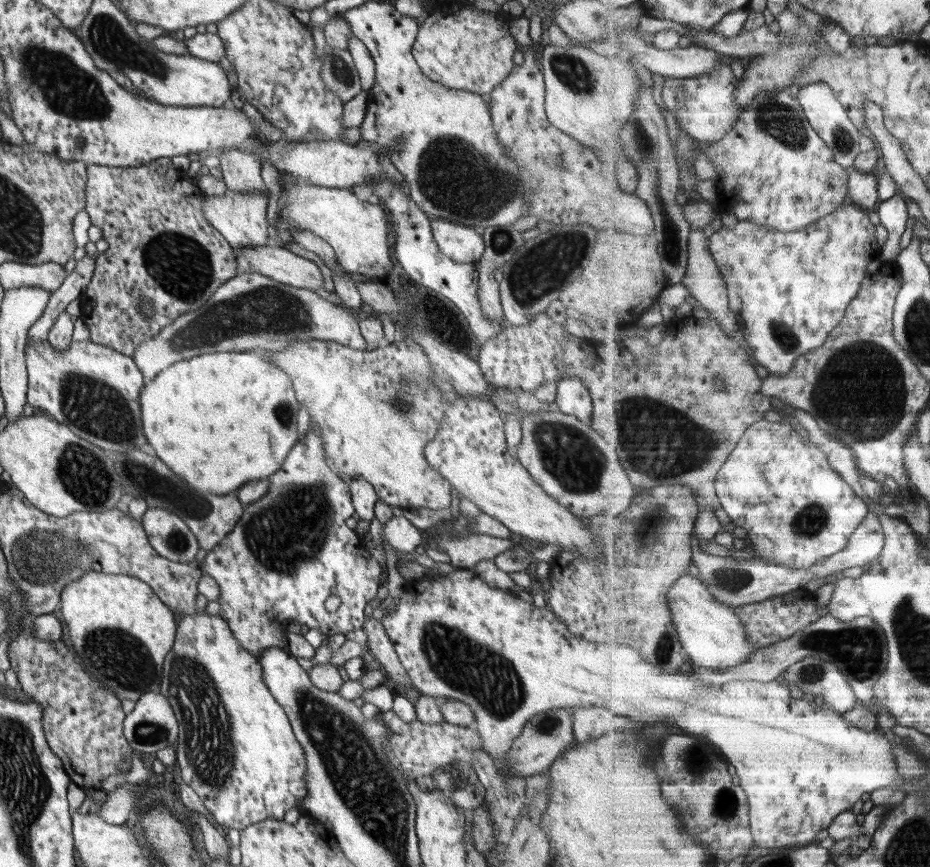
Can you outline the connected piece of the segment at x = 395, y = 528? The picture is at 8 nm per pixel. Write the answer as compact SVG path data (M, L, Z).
M392 516L383 524L383 537L397 552L414 552L422 542L420 529L413 526L404 516Z

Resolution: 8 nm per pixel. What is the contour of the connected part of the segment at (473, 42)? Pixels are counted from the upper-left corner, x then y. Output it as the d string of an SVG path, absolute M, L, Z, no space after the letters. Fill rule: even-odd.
M460 1L440 2L432 13L421 19L416 41L412 45L412 55L421 71L434 82L456 90L466 90L476 94L492 92L514 68L513 56L520 49L508 31L509 18L498 18L498 13L482 11L473 4Z

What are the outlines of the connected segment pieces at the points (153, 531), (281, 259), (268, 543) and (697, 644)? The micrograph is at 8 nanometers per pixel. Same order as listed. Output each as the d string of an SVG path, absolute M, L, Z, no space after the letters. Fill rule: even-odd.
M150 507L140 520L154 550L172 562L195 560L199 542L190 528L172 511Z
M243 246L237 248L236 258L238 256L249 262L252 271L276 279L276 282L311 291L324 288L324 278L318 265L284 246Z
M311 424L310 431L301 441L297 441L297 444L292 448L292 451L288 453L284 465L279 471L276 471L272 476L269 476L269 489L268 492L259 498L258 500L245 505L244 512L234 530L230 534L224 537L224 540L215 546L212 550L207 551L204 562L200 564L200 572L212 577L219 586L219 599L216 602L221 608L220 616L229 624L230 630L237 638L238 642L242 644L242 648L245 648L249 653L252 653L257 657L264 649L272 649L283 646L282 635L279 634L282 629L286 628L287 622L296 620L298 624L308 626L308 628L318 628L322 634L326 636L336 636L336 634L348 634L352 630L362 629L363 622L365 621L364 608L370 600L376 598L378 594L378 588L381 586L380 574L382 574L381 566L370 555L370 552L366 548L366 545L358 534L354 530L350 530L346 526L346 520L355 517L355 506L352 502L351 490L348 483L339 477L332 469L328 468L326 464L326 458L324 458L324 444L322 444L323 438L320 435L320 428ZM336 596L340 600L340 604L335 611L329 611L325 607L327 598Z
M686 573L669 592L669 601L683 643L686 645L695 667L727 669L744 664L760 648L749 639L749 634L736 606L730 606L716 598L699 575Z

